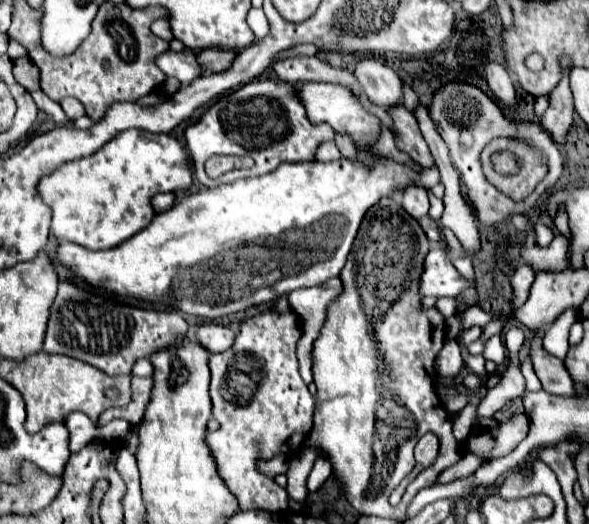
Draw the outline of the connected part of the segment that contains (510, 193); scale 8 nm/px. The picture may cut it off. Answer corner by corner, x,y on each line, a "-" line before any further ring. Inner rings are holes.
497,137
493,139
481,153
481,163
483,163
483,173
487,177
489,183
493,183
501,193
505,193
511,199
525,199
547,175
547,159
543,153
539,153
537,149
533,149
531,145
527,145
525,141
519,139
507,139
507,137
-
499,149
511,149
521,161
523,161
523,169
519,175
513,177
501,177
491,169
491,161
489,157
499,151

